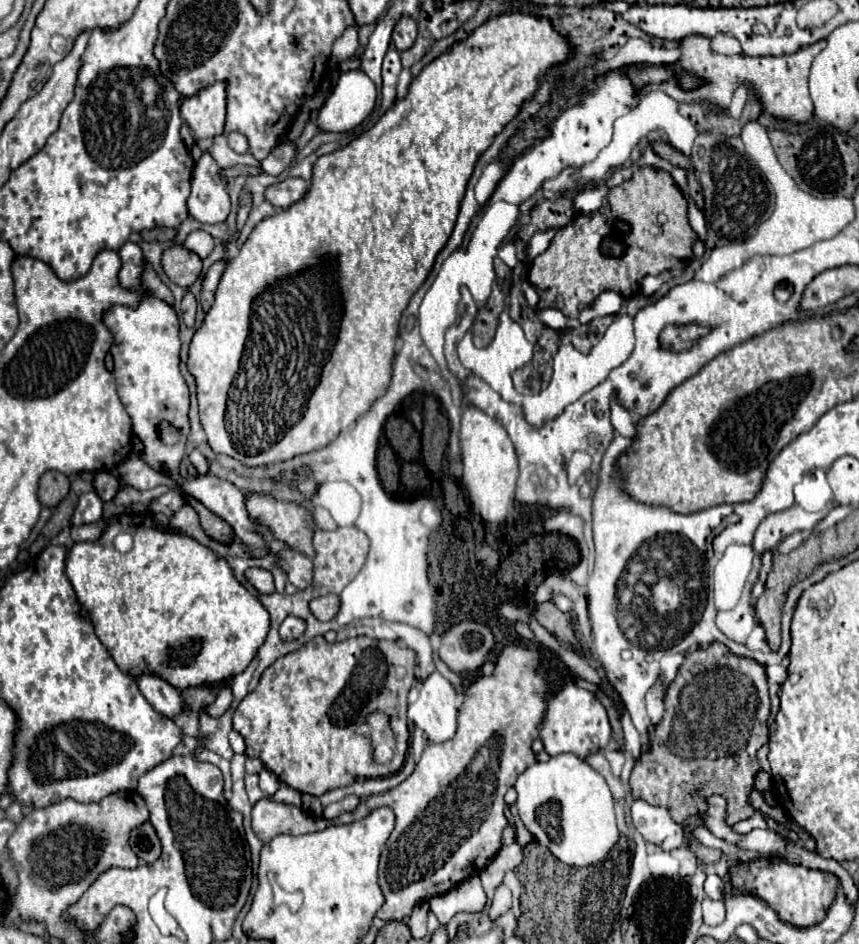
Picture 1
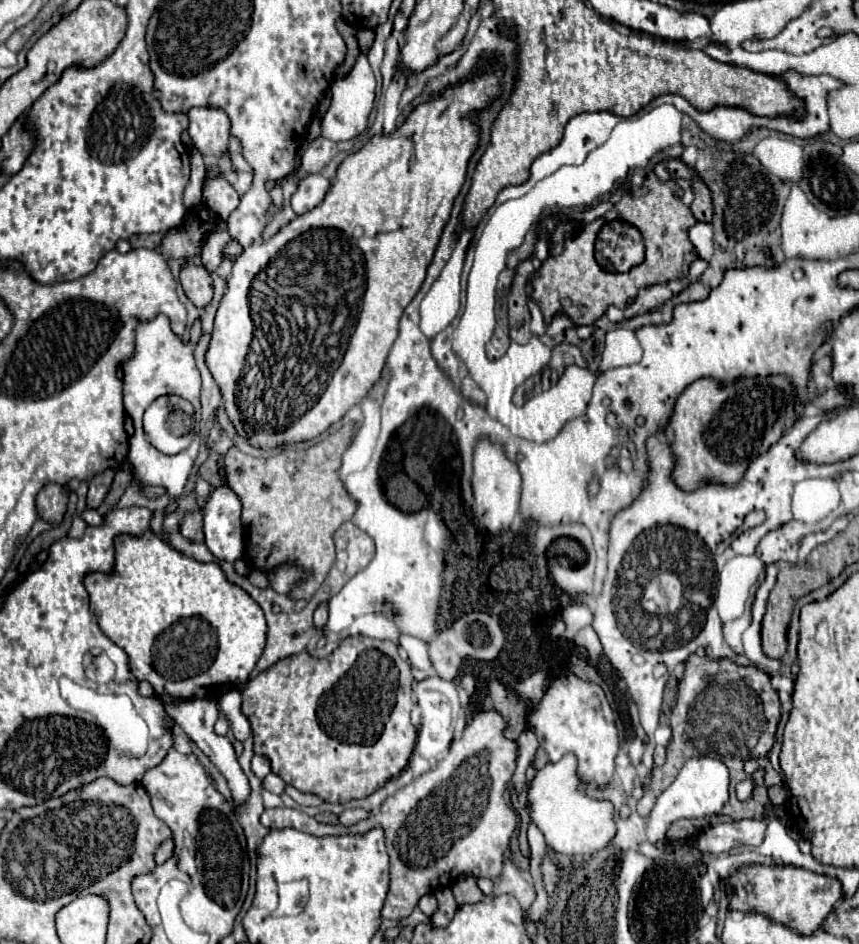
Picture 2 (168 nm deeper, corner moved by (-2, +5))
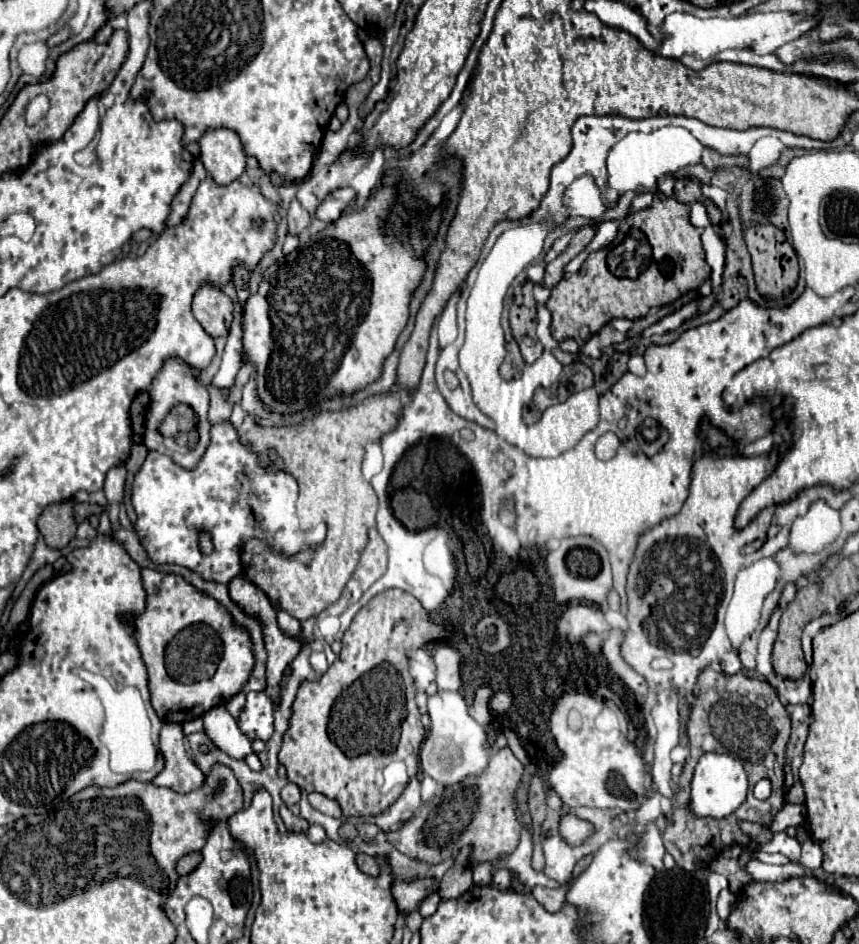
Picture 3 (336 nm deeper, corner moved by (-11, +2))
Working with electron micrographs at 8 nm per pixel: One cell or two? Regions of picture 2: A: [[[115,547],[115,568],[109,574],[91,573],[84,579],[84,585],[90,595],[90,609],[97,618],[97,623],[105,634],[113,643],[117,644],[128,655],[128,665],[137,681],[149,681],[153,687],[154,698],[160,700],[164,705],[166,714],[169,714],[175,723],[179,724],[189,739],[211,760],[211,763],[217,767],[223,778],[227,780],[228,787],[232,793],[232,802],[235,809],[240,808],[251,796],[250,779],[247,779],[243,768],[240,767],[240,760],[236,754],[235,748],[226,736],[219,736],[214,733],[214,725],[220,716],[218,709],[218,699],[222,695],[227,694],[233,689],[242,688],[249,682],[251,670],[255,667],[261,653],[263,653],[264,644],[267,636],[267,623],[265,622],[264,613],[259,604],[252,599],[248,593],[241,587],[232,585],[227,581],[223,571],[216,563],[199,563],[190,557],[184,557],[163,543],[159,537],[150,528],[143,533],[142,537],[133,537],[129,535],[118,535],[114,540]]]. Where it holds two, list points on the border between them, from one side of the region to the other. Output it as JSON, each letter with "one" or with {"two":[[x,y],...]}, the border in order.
{"A":{"two":[[161,701],[165,697],[174,701],[185,701],[190,698],[210,698],[215,701]]}}

